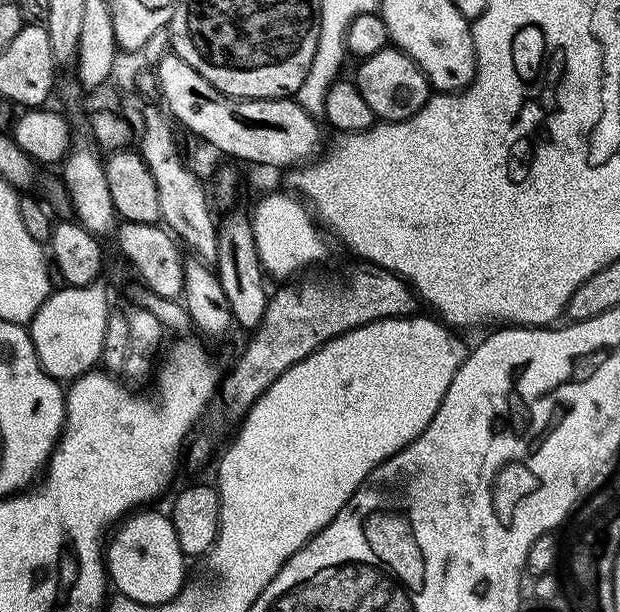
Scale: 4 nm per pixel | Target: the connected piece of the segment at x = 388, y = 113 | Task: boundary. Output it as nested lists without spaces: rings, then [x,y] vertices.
[[[385,46],[377,53],[359,61],[360,69],[354,75],[354,82],[358,86],[358,94],[370,106],[377,121],[395,122],[405,120],[427,102],[430,95],[430,85],[424,76],[423,70],[406,55],[402,49],[395,46]]]

